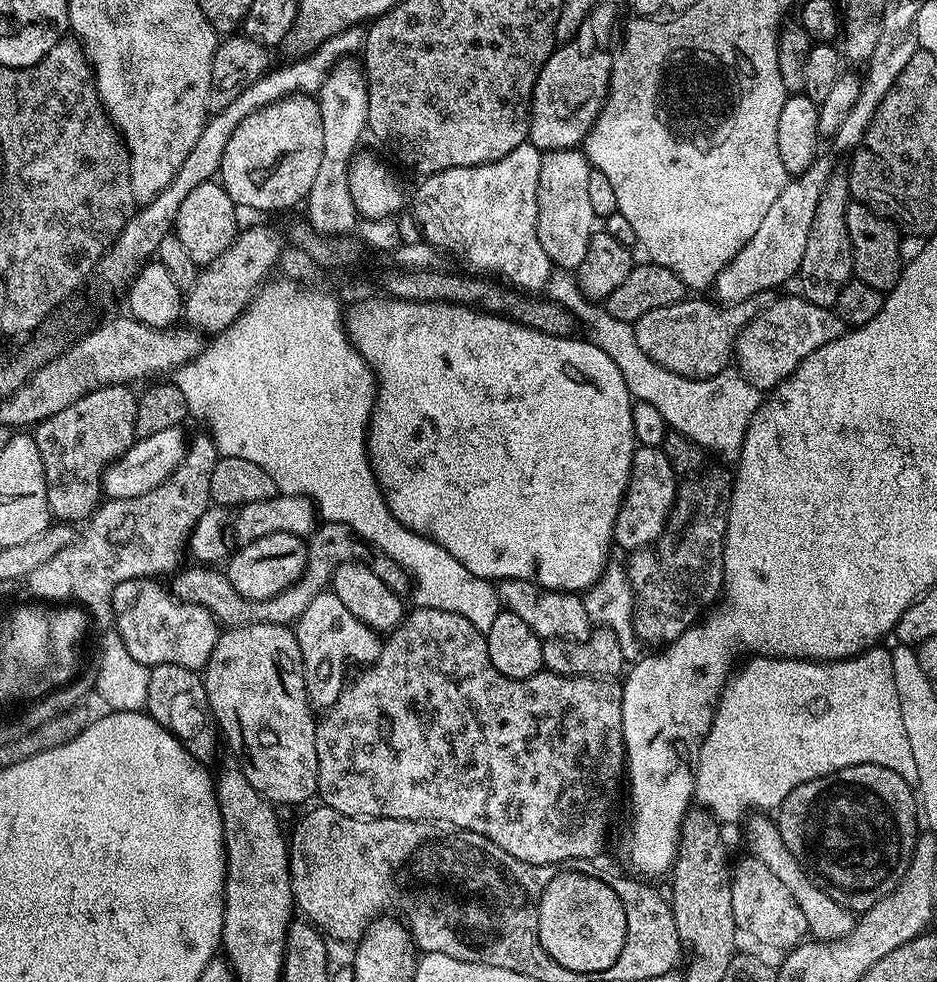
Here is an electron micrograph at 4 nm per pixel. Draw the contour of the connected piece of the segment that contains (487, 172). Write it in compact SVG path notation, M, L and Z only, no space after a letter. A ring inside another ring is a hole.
M530 142L519 144L506 158L498 158L489 164L479 164L478 166L454 166L450 170L442 170L434 173L433 176L425 176L419 182L416 188L416 197L411 197L410 215L416 220L422 229L422 236L427 243L441 253L453 252L456 256L461 256L468 264L473 264L475 271L480 274L491 274L501 281L507 282L516 290L523 290L528 294L540 294L548 287L548 280L552 277L553 263L552 259L542 250L542 242L538 242L538 170L540 169L540 157L542 153L539 148L535 148Z

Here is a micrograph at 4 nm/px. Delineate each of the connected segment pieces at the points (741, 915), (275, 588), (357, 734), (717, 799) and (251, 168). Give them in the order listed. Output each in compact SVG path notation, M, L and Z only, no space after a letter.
M749 858L744 861L740 869L735 869L732 881L732 905L734 906L734 922L741 933L749 932L760 944L769 944L772 948L784 948L791 950L801 943L809 935L806 914L802 914L802 906L794 902L794 894L782 886L782 882L762 861L755 858Z
M266 534L266 538L258 538L236 551L231 553L230 559L227 561L229 564L228 568L226 567L226 575L234 586L234 590L238 590L238 594L251 600L269 600L272 596L277 596L282 590L289 588L304 573L308 557L307 543L294 534Z
M413 607L405 615L403 624L383 641L376 661L373 664L367 665L361 672L364 673L356 681L353 679L351 683L340 691L338 702L334 702L334 706L327 709L319 717L316 726L316 749L318 750L318 786L316 790L319 799L324 799L321 800L323 807L338 810L343 816L381 816L382 818L398 818L399 820L434 820L450 824L453 828L465 828L471 832L477 832L488 837L490 842L502 846L502 850L506 850L506 854L514 854L514 858L518 858L522 862L530 862L531 864L562 864L565 860L574 860L577 862L595 861L592 859L604 848L604 831L608 828L608 819L612 816L612 807L615 806L616 799L619 796L621 799L622 781L626 776L626 753L624 750L624 730L622 728L622 694L620 693L621 685L619 683L613 682L608 678L560 676L556 672L549 672L547 670L541 670L538 674L534 674L525 680L506 678L506 674L502 674L490 662L488 637L485 633L476 629L474 622L466 622L466 618L462 618L462 614L450 614L442 610L434 610L433 608L418 607Z
M884 646L868 648L856 656L849 656L846 660L788 660L784 656L758 655L753 655L745 660L748 661L745 662L744 669L741 672L739 669L729 679L723 694L720 696L720 702L716 705L716 713L712 719L712 728L702 742L700 761L696 767L695 803L703 811L716 817L721 825L736 824L740 819L743 821L753 810L779 809L786 794L790 794L790 790L794 790L811 780L817 780L823 776L840 772L843 768L859 764L886 766L890 770L894 770L894 774L898 774L906 783L913 786L918 785L918 765L914 762L914 754L910 751L910 738L906 738L906 726L902 723L902 706L898 706L898 690L894 687L894 662L892 661L892 653L887 647L885 649Z
M311 95L287 96L250 114L230 134L218 173L219 183L236 203L237 209L253 208L256 212L284 212L295 204L303 205L310 194L322 159L322 117L317 101Z

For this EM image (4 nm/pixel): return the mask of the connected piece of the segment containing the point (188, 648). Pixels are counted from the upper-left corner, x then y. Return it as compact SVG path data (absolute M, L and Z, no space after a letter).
M144 582L139 585L140 593L136 596L132 608L124 612L124 617L120 620L118 631L124 639L126 650L138 658L138 662L155 666L157 664L177 664L187 668L203 670L208 664L210 654L214 654L214 646L218 642L222 631L221 625L210 610L206 610L200 604L190 604L186 600L180 600L173 596L167 587L164 588L160 582Z

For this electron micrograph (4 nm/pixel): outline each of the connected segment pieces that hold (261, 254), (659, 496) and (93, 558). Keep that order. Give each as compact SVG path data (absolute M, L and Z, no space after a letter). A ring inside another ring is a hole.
M252 224L245 232L244 229L237 231L236 241L217 260L200 268L194 286L183 297L182 312L186 320L188 316L187 323L211 334L229 328L261 285L273 275L272 267L279 262L283 252L284 236L272 224Z
M637 447L632 463L632 481L628 483L624 504L620 507L616 526L612 531L615 547L625 548L625 553L628 554L639 548L649 548L663 534L671 519L677 495L678 473L670 466L670 458L666 458L663 447Z
M203 435L191 437L184 460L174 470L174 474L170 474L170 478L162 482L162 486L154 486L154 490L147 494L138 494L138 498L105 499L92 513L86 524L88 529L81 536L79 533L70 546L58 550L58 554L54 554L50 562L38 566L38 570L27 576L26 585L33 592L31 595L40 602L75 602L87 609L95 623L97 620L104 624L112 616L112 595L119 584L124 584L127 580L139 581L141 578L164 578L160 576L167 577L175 573L181 567L180 559L186 556L195 524L210 505L210 474L214 474L214 466L221 457L211 435Z

